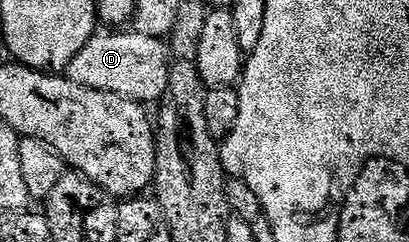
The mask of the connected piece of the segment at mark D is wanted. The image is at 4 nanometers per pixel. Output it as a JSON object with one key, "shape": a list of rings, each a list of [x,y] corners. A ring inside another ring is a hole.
{"shape":[[[129,29],[114,30],[117,31],[114,35],[94,34],[85,49],[70,61],[68,78],[84,87],[117,92],[138,101],[164,100],[169,93],[175,64],[170,44],[156,35],[143,35],[136,29],[125,30]]]}

